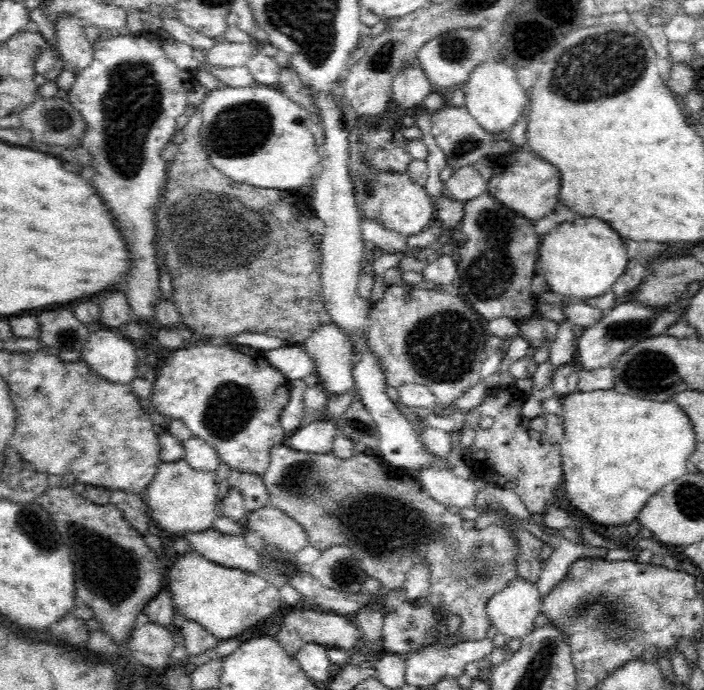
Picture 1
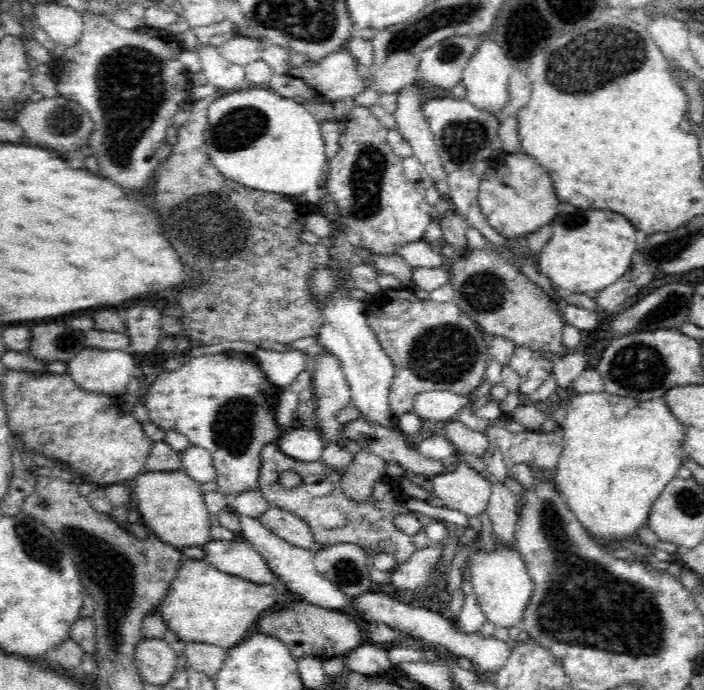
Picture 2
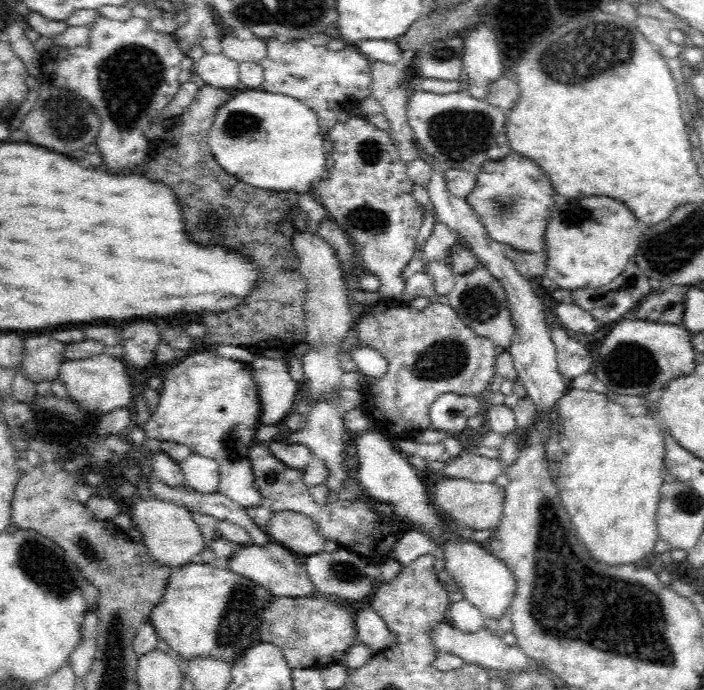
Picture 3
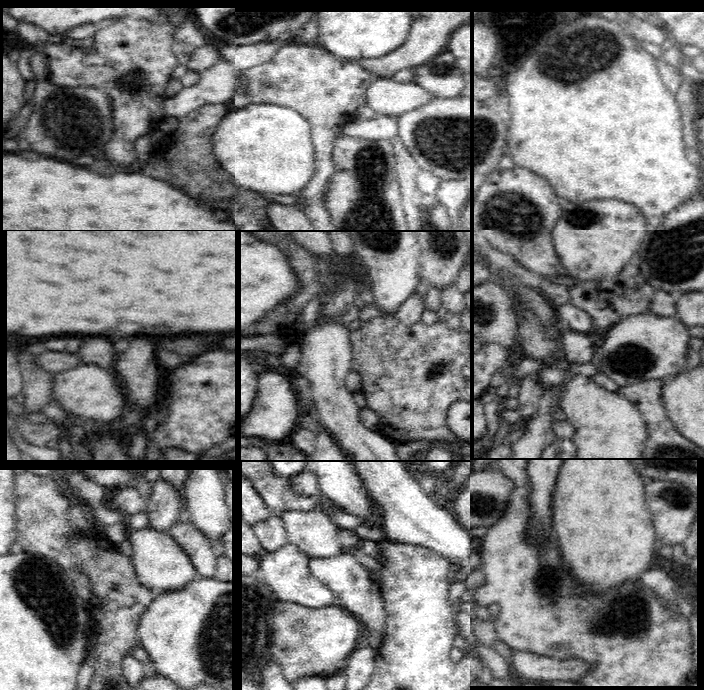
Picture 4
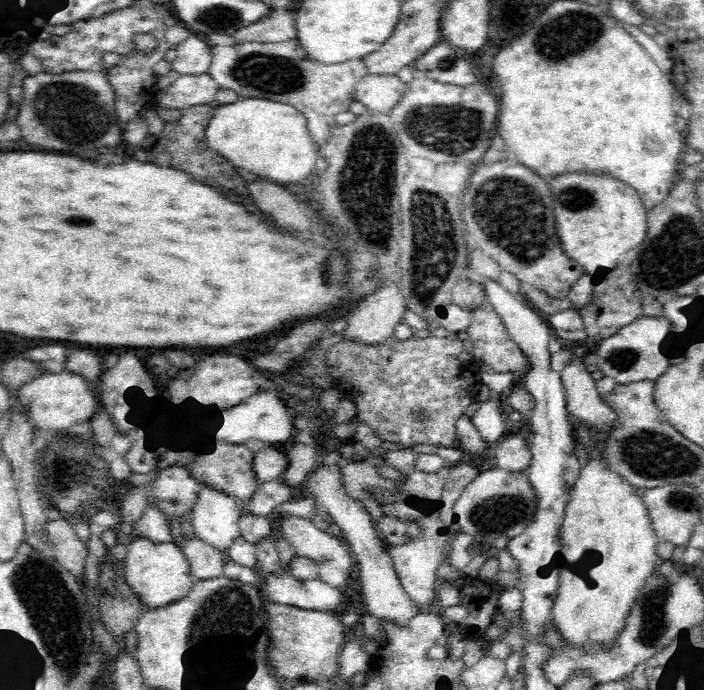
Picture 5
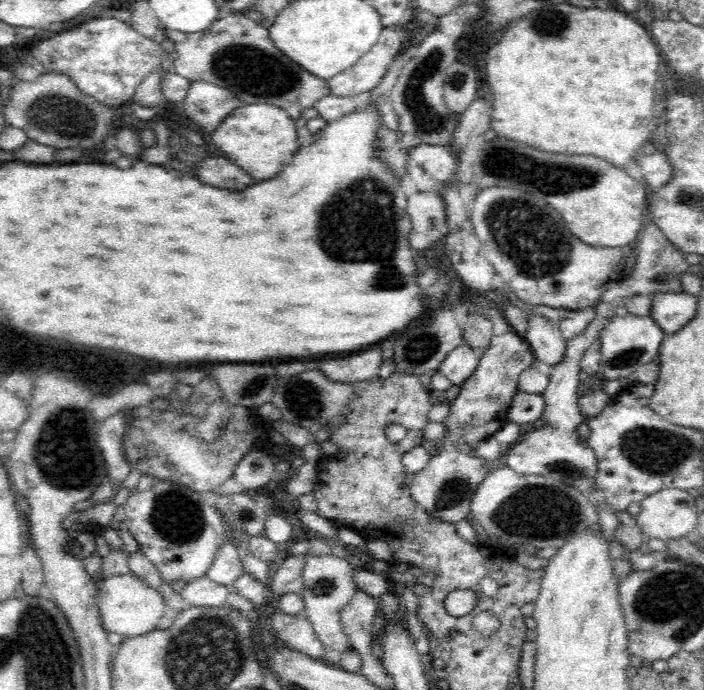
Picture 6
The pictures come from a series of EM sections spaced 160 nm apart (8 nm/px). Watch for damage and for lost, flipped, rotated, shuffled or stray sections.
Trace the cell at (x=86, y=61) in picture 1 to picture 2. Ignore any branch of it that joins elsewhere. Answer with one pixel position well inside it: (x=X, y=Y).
(x=65, y=26)

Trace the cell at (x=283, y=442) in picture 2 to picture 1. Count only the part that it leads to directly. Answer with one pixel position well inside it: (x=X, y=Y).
(x=319, y=437)

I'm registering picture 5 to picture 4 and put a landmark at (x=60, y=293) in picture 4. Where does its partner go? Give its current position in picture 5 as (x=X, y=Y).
(x=54, y=293)

